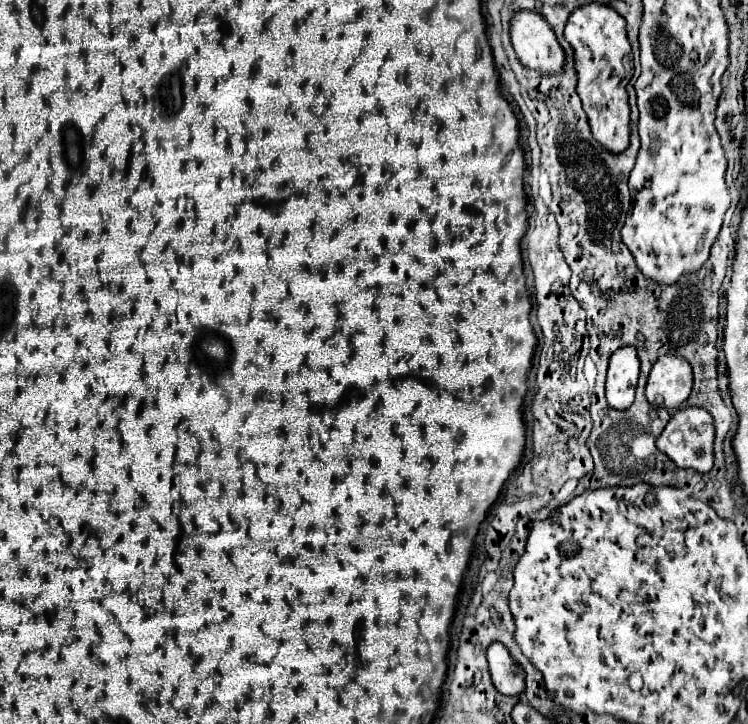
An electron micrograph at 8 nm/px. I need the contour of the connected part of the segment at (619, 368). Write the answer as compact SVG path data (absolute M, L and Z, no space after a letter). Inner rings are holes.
M623 346L613 352L607 372L607 402L611 408L629 408L635 400L639 378L639 356L633 346Z

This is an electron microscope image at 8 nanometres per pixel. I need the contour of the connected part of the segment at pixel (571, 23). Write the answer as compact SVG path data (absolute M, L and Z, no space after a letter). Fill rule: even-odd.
M603 4L575 8L565 26L565 38L573 48L577 70L577 94L589 118L593 138L609 152L619 154L629 146L631 110L627 104L627 82L633 76L633 54L625 32L625 18Z

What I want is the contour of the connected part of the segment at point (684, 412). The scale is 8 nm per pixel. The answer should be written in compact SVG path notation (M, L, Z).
M697 406L681 408L673 414L661 436L657 438L657 448L665 452L679 468L693 468L701 474L707 474L713 468L713 418L707 410Z

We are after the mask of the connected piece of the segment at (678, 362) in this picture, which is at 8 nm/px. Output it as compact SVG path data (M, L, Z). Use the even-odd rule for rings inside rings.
M661 356L653 364L647 380L647 400L653 406L679 408L693 388L693 374L687 360L681 356Z

